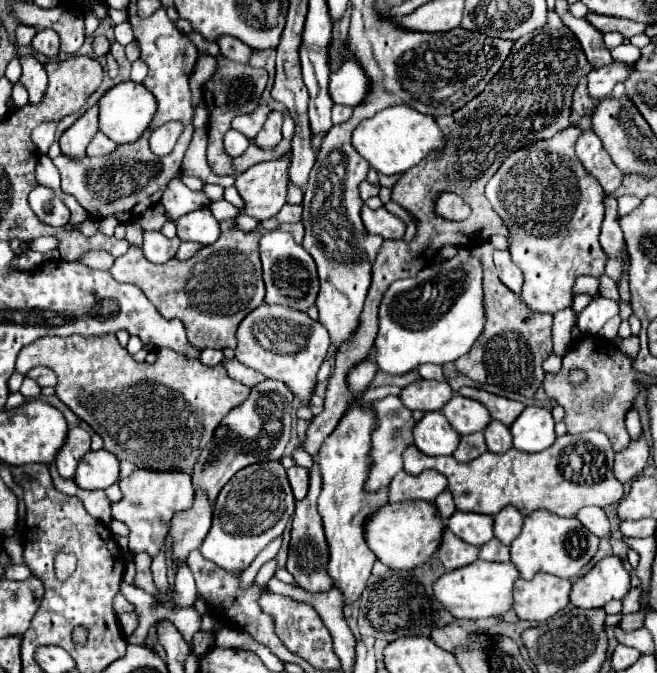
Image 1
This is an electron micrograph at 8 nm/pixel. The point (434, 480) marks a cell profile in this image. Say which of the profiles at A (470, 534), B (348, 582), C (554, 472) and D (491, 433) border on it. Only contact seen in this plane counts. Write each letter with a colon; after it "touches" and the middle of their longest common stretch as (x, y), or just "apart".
A: apart
B: touches (387, 493)
C: touches (428, 469)
D: apart

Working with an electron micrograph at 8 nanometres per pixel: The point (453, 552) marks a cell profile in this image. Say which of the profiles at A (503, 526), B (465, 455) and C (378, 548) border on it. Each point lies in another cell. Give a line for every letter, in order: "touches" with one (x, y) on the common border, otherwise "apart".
A: apart
B: apart
C: touches (439, 542)

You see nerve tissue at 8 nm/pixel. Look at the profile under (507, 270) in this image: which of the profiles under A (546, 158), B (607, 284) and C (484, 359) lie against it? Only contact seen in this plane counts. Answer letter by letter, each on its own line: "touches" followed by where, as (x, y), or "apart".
A: touches (519, 269)
B: apart
C: touches (499, 278)

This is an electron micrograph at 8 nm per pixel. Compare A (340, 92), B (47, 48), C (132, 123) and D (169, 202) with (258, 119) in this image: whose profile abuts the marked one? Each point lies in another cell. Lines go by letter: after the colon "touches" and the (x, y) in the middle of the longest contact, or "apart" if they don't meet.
A: apart
B: apart
C: apart
D: apart

